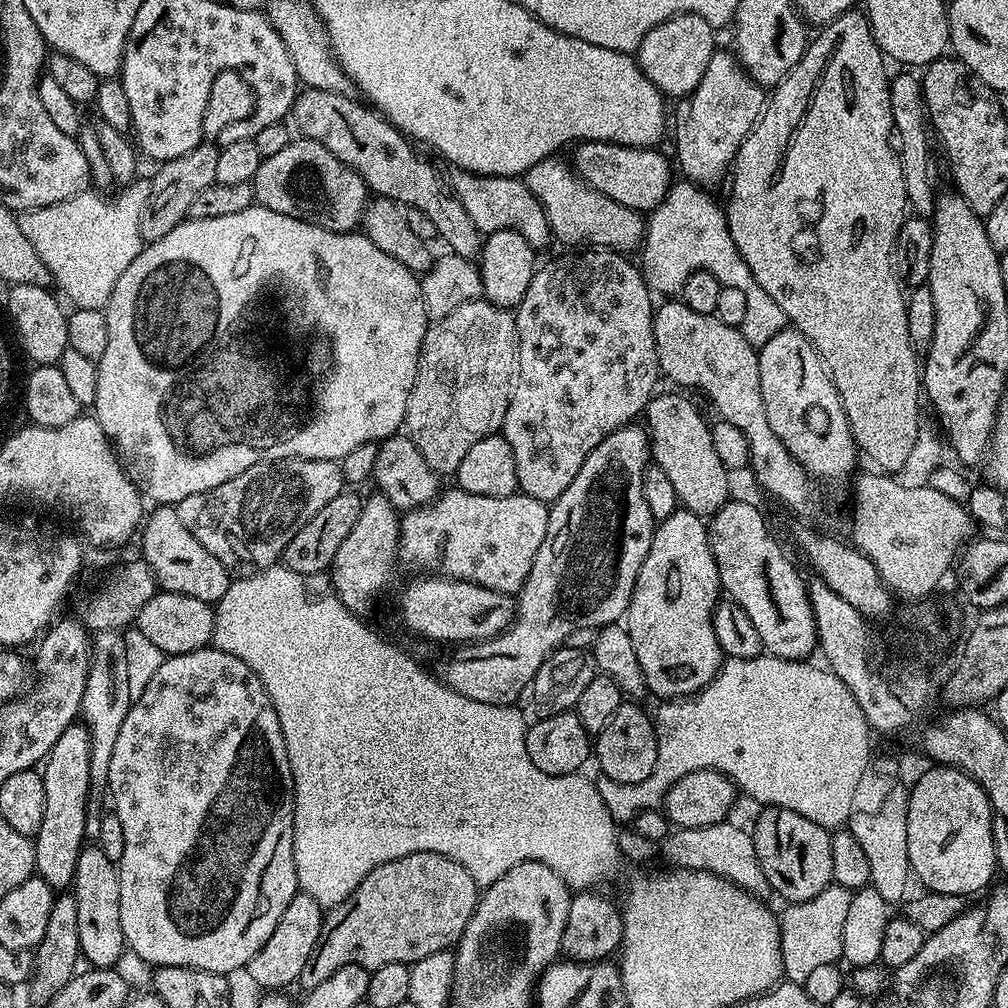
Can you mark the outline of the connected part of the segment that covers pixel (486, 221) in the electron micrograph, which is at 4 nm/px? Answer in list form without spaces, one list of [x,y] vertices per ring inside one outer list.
[[[459,170],[451,173],[451,191],[466,206],[466,214],[470,214],[470,222],[482,234],[497,232],[498,230],[514,230],[530,242],[530,246],[543,250],[548,240],[553,239],[550,222],[542,210],[542,206],[534,194],[524,185],[523,179],[515,176],[480,176],[477,172],[462,172]]]

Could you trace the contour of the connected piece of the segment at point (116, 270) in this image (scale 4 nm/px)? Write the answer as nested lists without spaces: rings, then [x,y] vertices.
[[[92,190],[79,192],[69,200],[25,211],[19,217],[19,221],[22,234],[30,238],[30,246],[34,246],[38,258],[46,262],[49,277],[53,281],[60,280],[60,288],[73,300],[71,303],[78,308],[103,309],[108,303],[118,278],[122,278],[126,266],[130,266],[130,262],[138,258],[142,241],[137,209],[127,208],[116,200],[103,200],[102,197],[95,196],[94,192]]]

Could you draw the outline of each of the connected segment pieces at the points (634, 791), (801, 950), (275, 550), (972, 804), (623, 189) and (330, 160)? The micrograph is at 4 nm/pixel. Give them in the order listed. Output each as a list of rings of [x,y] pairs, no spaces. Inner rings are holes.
[[[761,654],[749,660],[728,658],[721,663],[714,679],[701,692],[696,692],[693,696],[672,698],[661,703],[664,705],[657,712],[654,712],[658,758],[654,762],[654,770],[650,774],[650,778],[637,784],[619,784],[606,779],[602,774],[595,777],[594,783],[598,794],[602,794],[602,802],[606,802],[606,810],[610,810],[612,819],[617,822],[623,822],[623,820],[632,822],[635,821],[638,812],[659,809],[664,803],[664,795],[668,792],[668,788],[674,786],[674,782],[678,778],[682,778],[694,770],[709,768],[715,772],[724,773],[743,795],[745,792],[746,795],[753,796],[758,802],[757,805],[794,810],[798,814],[802,814],[802,818],[810,818],[810,822],[818,822],[818,826],[823,828],[829,830],[843,829],[850,818],[850,810],[854,802],[854,790],[857,789],[858,781],[862,778],[862,770],[866,770],[868,761],[874,756],[874,751],[872,752],[874,732],[873,729],[869,728],[866,714],[862,714],[862,706],[858,706],[858,702],[854,698],[854,694],[850,694],[846,682],[838,679],[827,667],[815,668],[814,665],[808,663],[812,662],[783,660],[771,654]]]
[[[831,884],[822,893],[804,903],[791,904],[780,914],[780,949],[783,977],[787,983],[803,987],[815,967],[837,963],[842,957],[844,921],[850,907],[853,891]]]
[[[266,460],[242,470],[230,482],[202,494],[190,494],[175,505],[182,526],[237,577],[253,576],[273,567],[286,546],[326,502],[345,491],[344,475],[334,460]]]
[[[929,767],[922,778],[911,785],[908,794],[906,846],[915,879],[920,879],[927,891],[958,894],[965,898],[971,897],[971,892],[983,893],[989,887],[987,884],[991,882],[992,875],[997,875],[998,865],[992,837],[992,807],[977,780],[959,768]]]
[[[585,140],[577,143],[571,149],[572,157],[570,157],[570,163],[573,172],[577,172],[594,190],[606,194],[606,198],[610,198],[627,208],[632,208],[641,214],[648,214],[666,198],[668,188],[674,183],[674,176],[672,176],[673,165],[670,163],[670,160],[670,165],[668,165],[667,158],[662,153],[656,151],[660,150],[657,150],[655,147],[631,148],[625,144],[612,144],[609,140]]]
[[[293,139],[278,154],[264,157],[251,182],[255,203],[278,214],[305,220],[331,232],[355,232],[361,227],[370,193],[363,178],[346,166],[326,146],[313,140]]]

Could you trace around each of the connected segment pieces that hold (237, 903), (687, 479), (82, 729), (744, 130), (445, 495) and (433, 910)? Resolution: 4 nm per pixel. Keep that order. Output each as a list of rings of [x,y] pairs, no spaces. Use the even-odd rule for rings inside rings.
[[[209,646],[186,654],[170,656],[161,659],[161,661],[161,664],[153,670],[152,677],[145,682],[144,689],[141,690],[140,694],[138,692],[138,695],[132,700],[129,712],[122,721],[121,730],[118,732],[117,742],[114,744],[113,754],[110,757],[107,791],[110,795],[112,794],[113,805],[111,804],[111,807],[115,811],[118,822],[122,822],[122,835],[126,838],[126,850],[122,850],[122,858],[118,862],[120,870],[120,917],[122,918],[124,943],[138,959],[145,960],[146,963],[152,964],[151,966],[156,968],[197,968],[207,972],[233,974],[232,972],[238,971],[239,968],[241,971],[247,966],[250,958],[254,958],[254,954],[258,954],[258,950],[262,950],[262,946],[266,946],[266,938],[270,938],[270,934],[274,934],[274,926],[278,926],[278,918],[282,918],[286,906],[290,906],[290,902],[295,898],[298,891],[296,871],[294,870],[294,782],[290,774],[290,758],[286,754],[286,742],[282,738],[282,726],[278,722],[278,714],[274,710],[262,682],[254,674],[254,670],[250,670],[250,666],[246,666],[246,662],[242,662],[242,658],[234,658],[234,654]]]
[[[679,391],[664,392],[653,395],[648,401],[646,417],[646,431],[650,441],[651,459],[659,466],[662,471],[670,477],[670,483],[674,485],[674,494],[678,494],[681,505],[687,511],[693,512],[694,515],[701,518],[711,518],[722,506],[727,504],[730,499],[728,493],[728,476],[729,469],[722,466],[722,461],[718,458],[718,453],[714,451],[714,438],[709,421],[704,421],[704,416],[687,400]]]
[[[83,723],[71,724],[62,730],[62,738],[54,742],[50,754],[42,761],[42,775],[46,786],[46,810],[42,813],[42,826],[34,838],[35,875],[50,885],[53,890],[71,889],[74,878],[74,866],[78,866],[78,854],[86,844],[87,800],[91,793],[90,780],[91,736]]]
[[[717,50],[715,54],[710,58],[710,66],[706,66],[706,74],[702,74],[702,82],[698,82],[698,86],[694,89],[691,96],[681,99],[679,101],[680,104],[676,108],[676,160],[675,163],[678,165],[680,163],[680,168],[684,173],[682,173],[683,179],[692,181],[693,184],[696,184],[697,187],[705,189],[705,190],[713,190],[712,188],[716,188],[720,183],[725,183],[726,177],[729,175],[731,166],[733,162],[736,161],[736,155],[738,154],[738,150],[740,149],[740,143],[748,136],[748,133],[752,131],[752,127],[755,126],[757,120],[760,118],[761,112],[764,111],[764,106],[766,103],[766,88],[765,85],[756,83],[755,80],[752,79],[751,76],[748,75],[747,72],[744,71],[744,67],[740,65],[740,61],[736,58],[735,51],[728,50],[728,52],[724,52],[724,50]]]
[[[455,486],[449,488],[449,492],[441,491],[435,500],[400,516],[399,563],[408,568],[424,568],[420,570],[446,576],[449,580],[465,580],[490,590],[519,593],[530,574],[530,566],[534,566],[538,546],[542,546],[542,538],[546,538],[549,505],[523,494],[490,498],[482,494],[470,494]]]
[[[415,852],[402,858],[394,858],[390,862],[382,862],[382,866],[374,866],[366,878],[340,904],[327,909],[322,922],[322,934],[318,934],[318,946],[310,954],[306,966],[302,966],[298,984],[307,990],[326,982],[334,970],[342,970],[347,964],[357,964],[369,970],[378,966],[386,966],[390,962],[402,962],[406,965],[417,964],[426,954],[447,952],[460,941],[466,930],[466,922],[476,909],[478,889],[474,878],[458,866],[450,858],[433,852]]]

